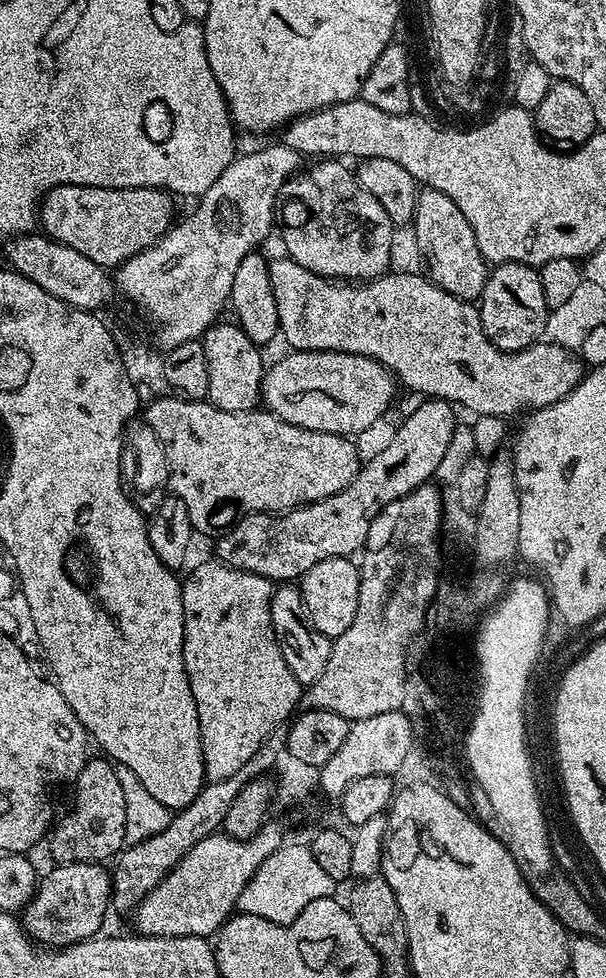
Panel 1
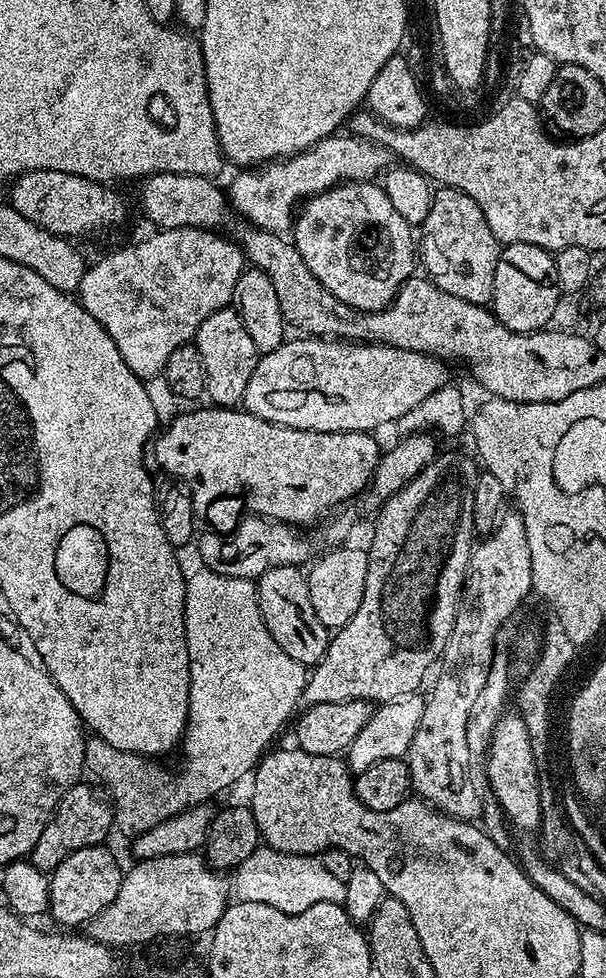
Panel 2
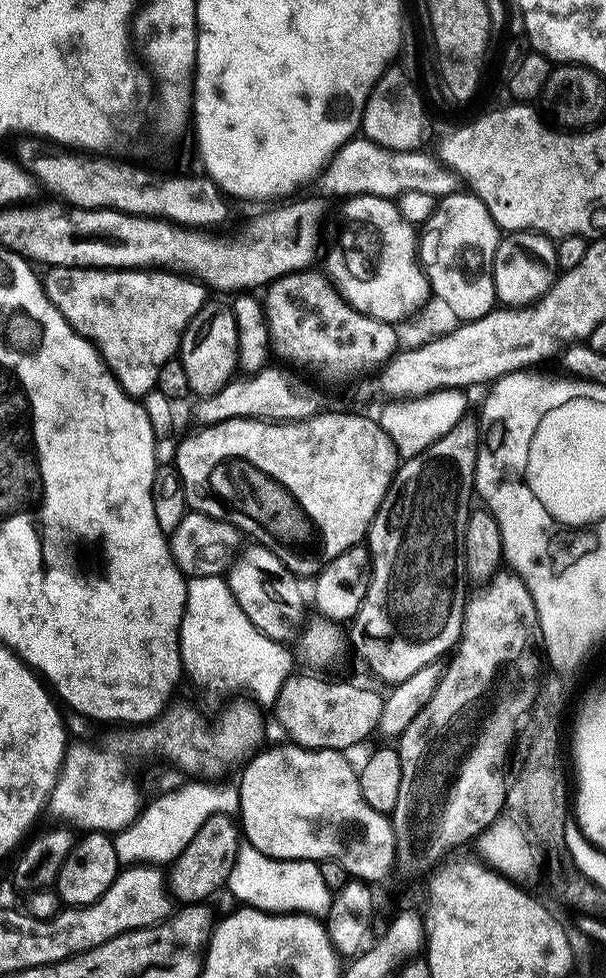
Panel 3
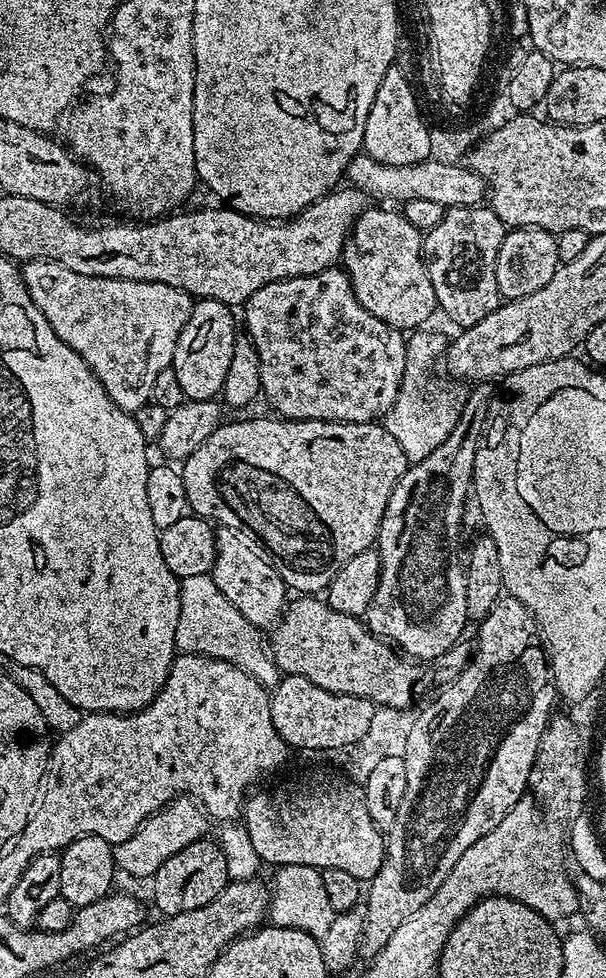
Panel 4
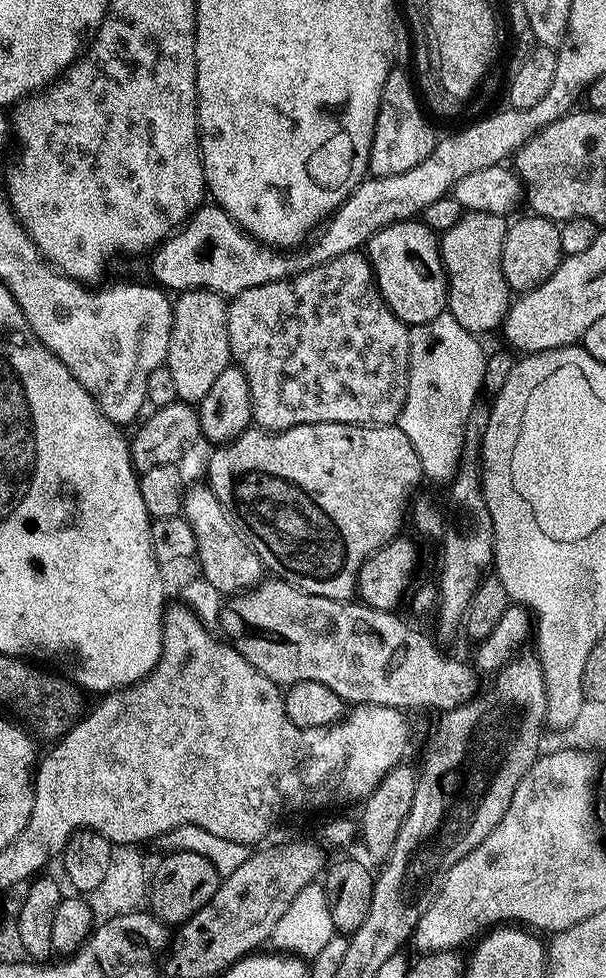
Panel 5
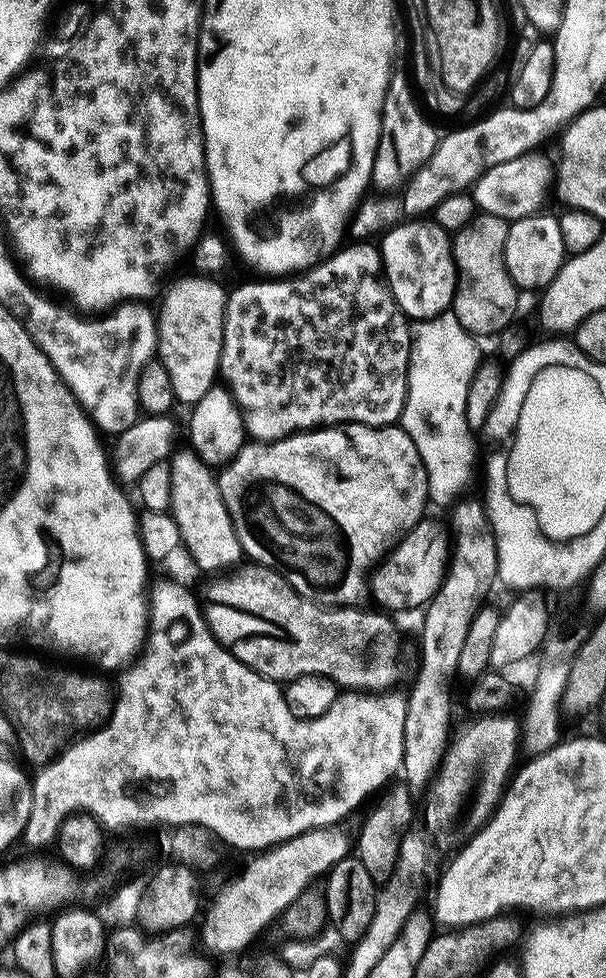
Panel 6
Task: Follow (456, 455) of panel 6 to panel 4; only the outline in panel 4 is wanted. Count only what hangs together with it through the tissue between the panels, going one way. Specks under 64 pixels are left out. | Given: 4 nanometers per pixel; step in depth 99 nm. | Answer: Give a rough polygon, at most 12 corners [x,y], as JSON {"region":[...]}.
{"region":[[443,331],[407,337],[406,370],[382,418],[409,462],[458,422],[466,388],[436,376]]}

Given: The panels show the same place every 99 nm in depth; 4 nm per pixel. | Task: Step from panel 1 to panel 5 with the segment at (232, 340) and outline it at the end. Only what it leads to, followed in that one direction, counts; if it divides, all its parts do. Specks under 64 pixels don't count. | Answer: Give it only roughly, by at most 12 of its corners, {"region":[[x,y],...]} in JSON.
{"region":[[175,297],[166,366],[181,401],[210,394],[229,367],[228,305]]}

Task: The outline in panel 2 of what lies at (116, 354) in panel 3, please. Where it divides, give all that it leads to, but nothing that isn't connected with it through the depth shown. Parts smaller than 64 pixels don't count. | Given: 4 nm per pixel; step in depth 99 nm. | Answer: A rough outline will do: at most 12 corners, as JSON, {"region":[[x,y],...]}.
{"region":[[153,231],[85,267],[78,304],[135,376],[232,302],[246,256]]}

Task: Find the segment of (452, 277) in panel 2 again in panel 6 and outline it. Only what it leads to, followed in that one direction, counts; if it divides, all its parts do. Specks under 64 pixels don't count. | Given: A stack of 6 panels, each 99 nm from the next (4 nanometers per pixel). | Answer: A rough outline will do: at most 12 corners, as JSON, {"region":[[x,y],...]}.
{"region":[[480,212],[452,236],[451,312],[477,338],[516,316],[509,221]]}

